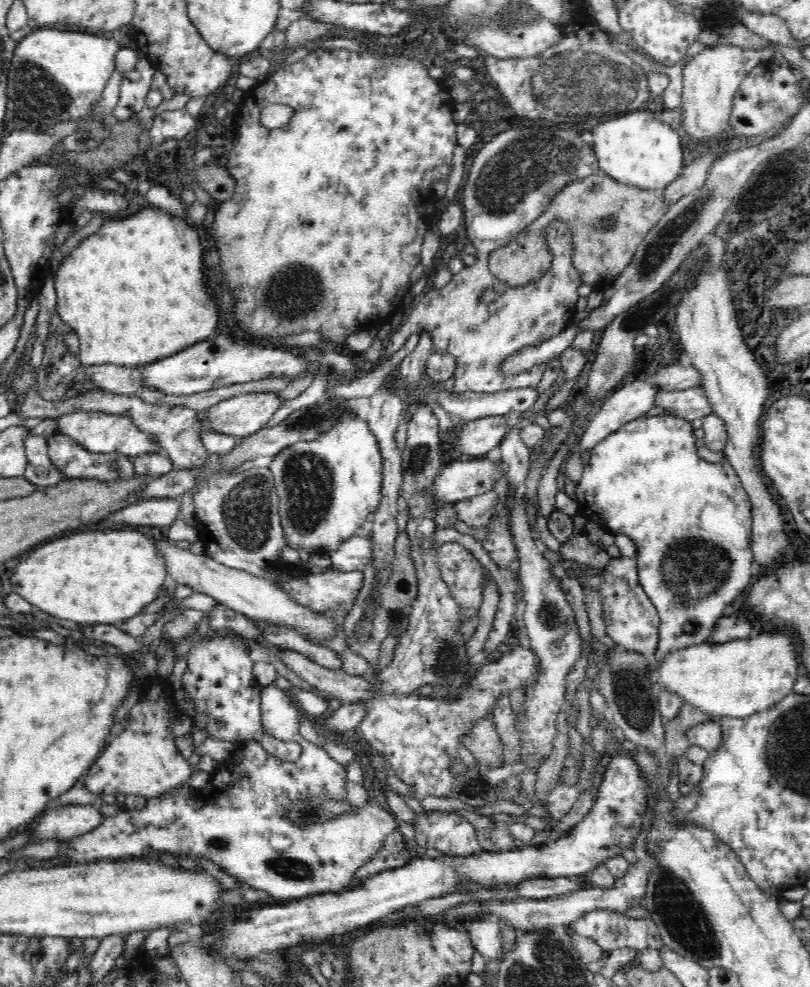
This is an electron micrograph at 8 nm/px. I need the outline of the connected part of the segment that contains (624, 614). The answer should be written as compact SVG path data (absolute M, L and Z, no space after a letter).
M618 554L617 558L610 556L610 562L606 562L602 570L589 564L576 563L576 566L570 566L565 572L565 576L575 578L582 589L588 587L598 593L603 607L601 617L605 623L606 634L617 645L624 646L625 650L638 652L650 663L654 663L659 643L660 617L640 584L636 559Z

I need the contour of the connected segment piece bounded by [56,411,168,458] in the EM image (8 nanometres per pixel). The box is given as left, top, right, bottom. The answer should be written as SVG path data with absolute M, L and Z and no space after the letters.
M78 411L61 416L58 420L56 432L62 433L74 439L84 449L93 454L124 454L125 456L136 457L143 453L156 453L161 451L162 455L168 453L150 440L146 433L138 430L128 417L121 417L118 414L110 414L98 411Z

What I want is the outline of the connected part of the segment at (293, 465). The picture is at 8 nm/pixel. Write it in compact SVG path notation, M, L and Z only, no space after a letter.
M346 415L342 420L330 429L329 433L323 434L315 441L300 441L292 446L289 446L285 451L280 452L278 456L274 457L272 464L268 467L274 474L276 482L276 491L278 491L279 500L279 518L281 519L281 526L285 535L286 545L294 550L306 550L311 554L329 554L329 556L342 547L344 542L348 542L354 538L358 530L367 522L368 516L372 513L378 512L380 502L382 502L382 482L383 482L383 460L380 453L380 447L376 437L370 432L368 423L360 420L356 415Z

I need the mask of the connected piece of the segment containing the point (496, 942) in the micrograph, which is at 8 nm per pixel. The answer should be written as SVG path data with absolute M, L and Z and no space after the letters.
M498 917L472 919L468 931L476 952L487 958L487 961L502 964L505 952Z

